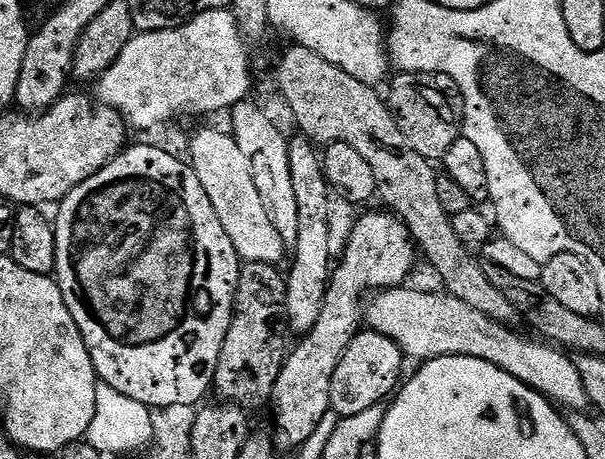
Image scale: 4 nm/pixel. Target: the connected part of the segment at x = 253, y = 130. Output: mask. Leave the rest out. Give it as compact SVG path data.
M253 99L240 101L232 106L233 129L231 136L237 140L243 155L249 157L253 164L255 183L265 200L275 227L281 236L286 239L296 238L299 231L299 203L295 199L295 183L291 179L291 163L289 162L289 143L286 134L281 134L281 129L275 122L253 102Z

